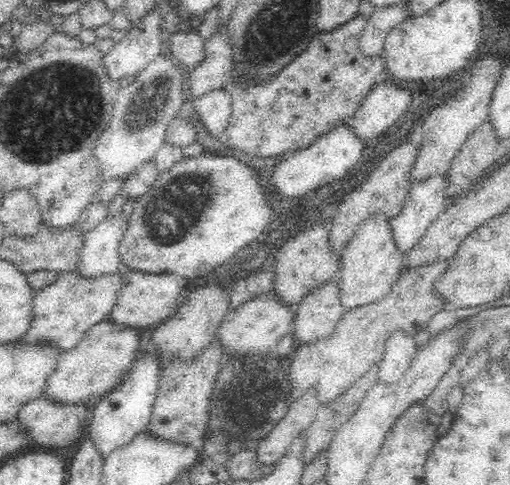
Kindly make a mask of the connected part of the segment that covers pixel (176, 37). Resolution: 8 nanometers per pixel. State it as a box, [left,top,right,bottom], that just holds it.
[168,33,205,70]

